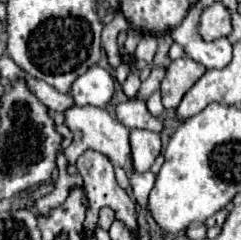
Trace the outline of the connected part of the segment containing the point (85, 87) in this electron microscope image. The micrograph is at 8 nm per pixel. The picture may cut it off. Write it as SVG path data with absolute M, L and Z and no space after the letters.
M98 64L90 66L82 76L78 76L70 88L70 96L74 98L74 104L94 104L94 106L106 106L114 92L114 80L108 74L108 70L100 68Z

